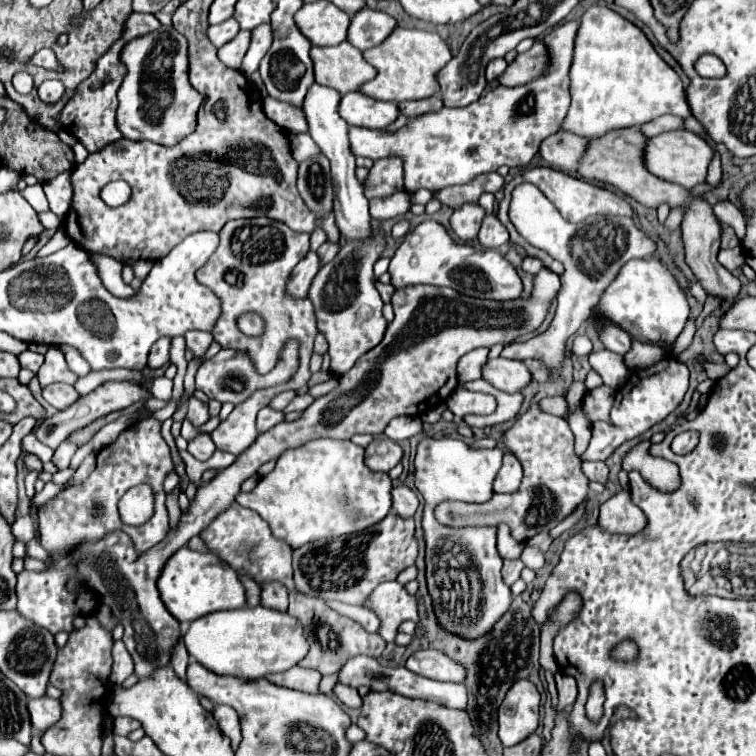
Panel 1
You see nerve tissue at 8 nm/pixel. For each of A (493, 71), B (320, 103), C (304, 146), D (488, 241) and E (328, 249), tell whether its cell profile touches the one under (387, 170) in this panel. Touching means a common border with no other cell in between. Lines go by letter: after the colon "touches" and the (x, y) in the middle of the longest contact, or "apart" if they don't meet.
A: apart
B: touches (363, 192)
C: apart
D: apart
E: apart

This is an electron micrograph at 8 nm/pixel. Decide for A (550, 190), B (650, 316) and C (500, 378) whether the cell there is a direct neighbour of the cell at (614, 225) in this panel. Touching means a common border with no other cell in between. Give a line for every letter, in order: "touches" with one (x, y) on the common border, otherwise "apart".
A: touches (557, 211)
B: touches (612, 281)
C: touches (511, 358)

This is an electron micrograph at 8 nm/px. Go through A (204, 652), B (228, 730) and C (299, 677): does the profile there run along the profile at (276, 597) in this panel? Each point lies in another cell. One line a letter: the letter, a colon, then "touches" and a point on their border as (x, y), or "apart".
A: touches (273, 609)
B: apart
C: apart

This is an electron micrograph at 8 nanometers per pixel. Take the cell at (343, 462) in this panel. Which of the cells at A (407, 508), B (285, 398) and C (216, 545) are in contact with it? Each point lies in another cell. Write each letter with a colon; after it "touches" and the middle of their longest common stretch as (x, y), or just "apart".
A: touches (391, 499)
B: apart
C: touches (267, 523)

